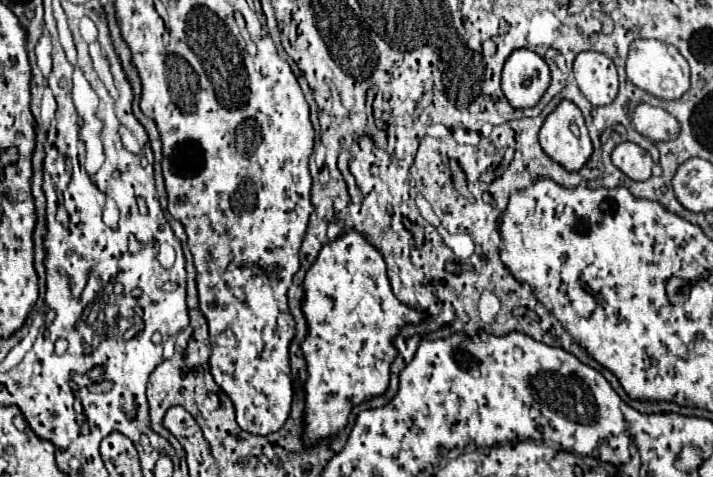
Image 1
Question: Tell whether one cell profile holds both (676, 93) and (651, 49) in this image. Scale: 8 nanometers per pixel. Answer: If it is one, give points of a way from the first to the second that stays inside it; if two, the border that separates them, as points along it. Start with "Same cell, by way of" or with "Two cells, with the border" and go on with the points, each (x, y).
Same cell, by way of (680, 89), (676, 72)

